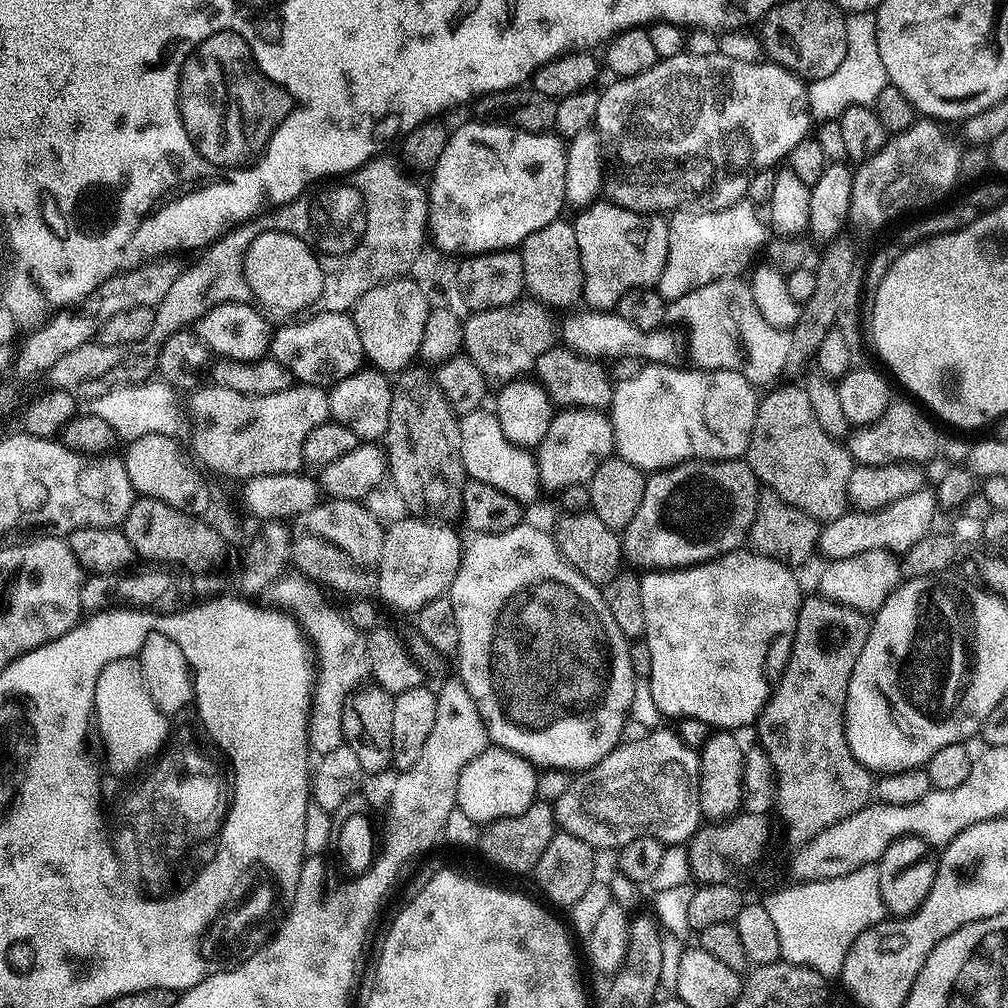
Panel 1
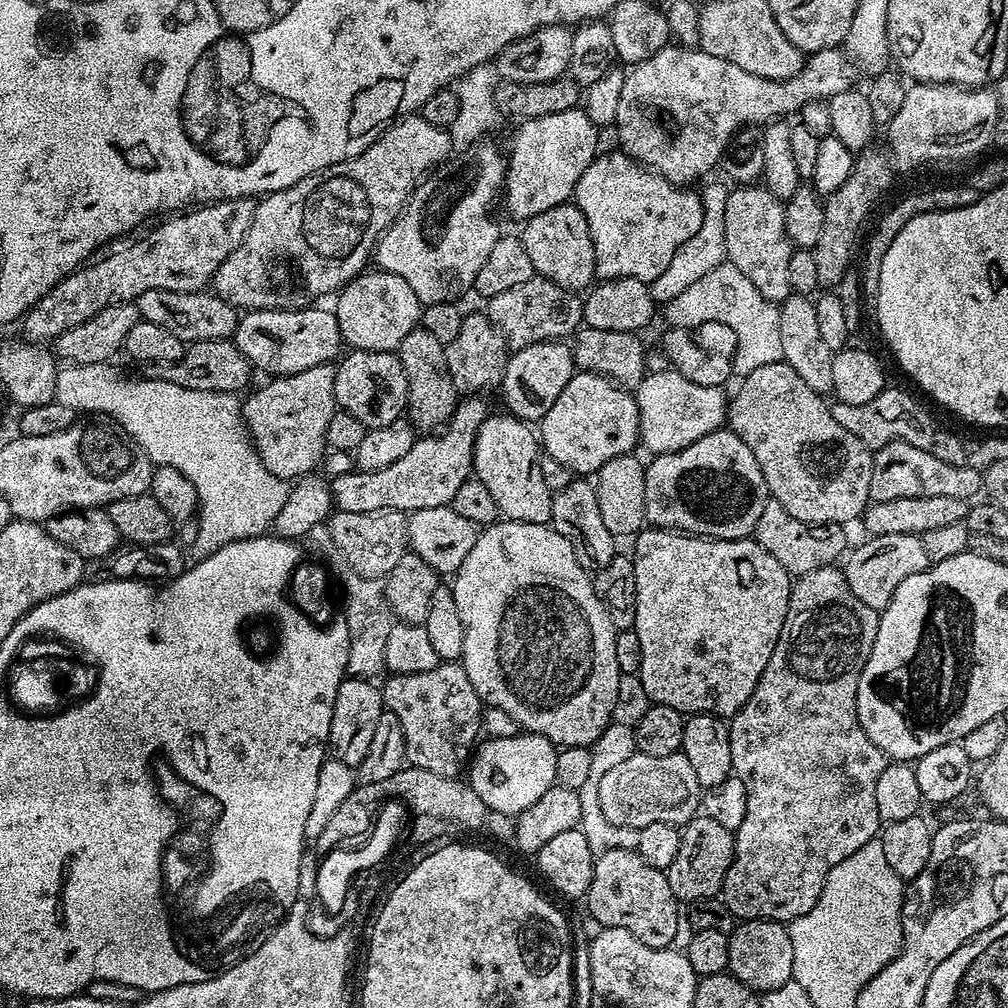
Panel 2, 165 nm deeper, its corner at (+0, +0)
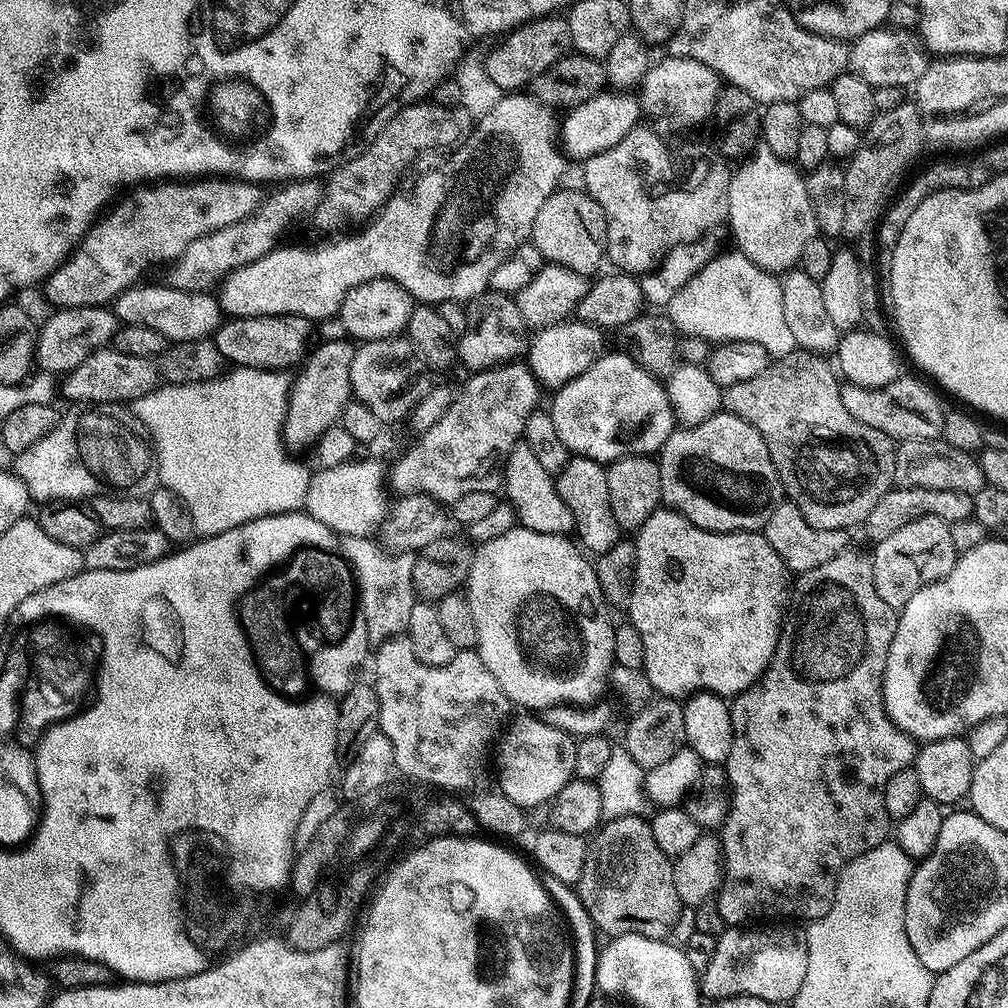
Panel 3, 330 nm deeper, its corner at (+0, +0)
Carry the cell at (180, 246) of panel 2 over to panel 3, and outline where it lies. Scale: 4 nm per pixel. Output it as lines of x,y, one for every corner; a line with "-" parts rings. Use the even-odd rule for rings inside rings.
319,179
293,180
285,183
272,197
265,199
252,215
240,224
211,232
208,236
195,240
171,267
171,287
187,292
202,292
219,285
225,276
234,270
245,268
250,262
258,262
281,243
280,240
299,220
320,211
325,185

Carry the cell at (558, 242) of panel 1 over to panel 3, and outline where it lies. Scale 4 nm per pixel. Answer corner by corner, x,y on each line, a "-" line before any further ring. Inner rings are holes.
561,187
550,194
546,202
542,202
542,210
538,210
538,218
534,218
530,242
538,246
545,262
566,266
566,270
574,270
574,274
592,278
601,271
600,263
603,265
606,260
606,214
592,196
579,187
576,188

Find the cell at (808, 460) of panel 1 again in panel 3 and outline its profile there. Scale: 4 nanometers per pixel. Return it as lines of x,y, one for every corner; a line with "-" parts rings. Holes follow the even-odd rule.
803,350
773,359
758,378
734,382
734,386
723,389
722,408
750,422
750,426
762,434
783,495
785,492
788,495
785,497
798,506
802,518
806,518
810,526
818,530
852,530
855,524
856,527
863,525
866,514
874,510
878,498
888,491
894,455
891,451
879,452
886,440
878,430
858,422
858,418
850,418
846,406
842,406
841,381
833,365
824,360
827,359
821,353

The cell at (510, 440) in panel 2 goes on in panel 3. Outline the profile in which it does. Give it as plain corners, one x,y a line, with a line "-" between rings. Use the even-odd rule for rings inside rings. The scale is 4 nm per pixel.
524,443
517,444
515,450
508,456
508,463
504,466
504,482
502,492
507,503
516,510
519,527
529,528
538,534
552,534
567,537
574,529
574,518
570,510
562,502
556,489
553,473
548,472
534,458
534,454

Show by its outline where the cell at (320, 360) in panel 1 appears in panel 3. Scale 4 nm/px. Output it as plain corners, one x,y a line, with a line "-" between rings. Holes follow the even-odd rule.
237,316
225,319
216,329
214,339
229,365
261,370
286,370
305,353
308,328
310,322
301,316

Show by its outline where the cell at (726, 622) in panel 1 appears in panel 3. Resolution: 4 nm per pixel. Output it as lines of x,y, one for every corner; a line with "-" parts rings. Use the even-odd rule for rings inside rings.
667,506
656,509
650,518
634,536
636,546
636,573
632,583
632,593
626,605
627,623
632,624
638,630
642,638
643,653
645,655
642,671
649,682
653,693
661,697
684,698
693,692
712,692
715,696
735,698
741,692
747,690
751,684
757,683
763,676
768,663
772,661
774,650
778,646
780,626
786,619
786,605
790,600
790,573
788,567
778,558
778,554
770,542
766,542
763,531
755,532
711,532
705,528
699,528
694,522
690,522
681,512
673,512

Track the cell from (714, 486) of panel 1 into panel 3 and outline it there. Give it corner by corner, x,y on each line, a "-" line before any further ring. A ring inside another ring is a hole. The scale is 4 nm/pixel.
721,410
706,418
706,422
677,427
660,449
658,463
661,501
673,512
681,512
699,528
711,532
755,532
763,529
778,503
776,468
766,450
766,442
762,442
762,434
758,434
750,422
729,412

